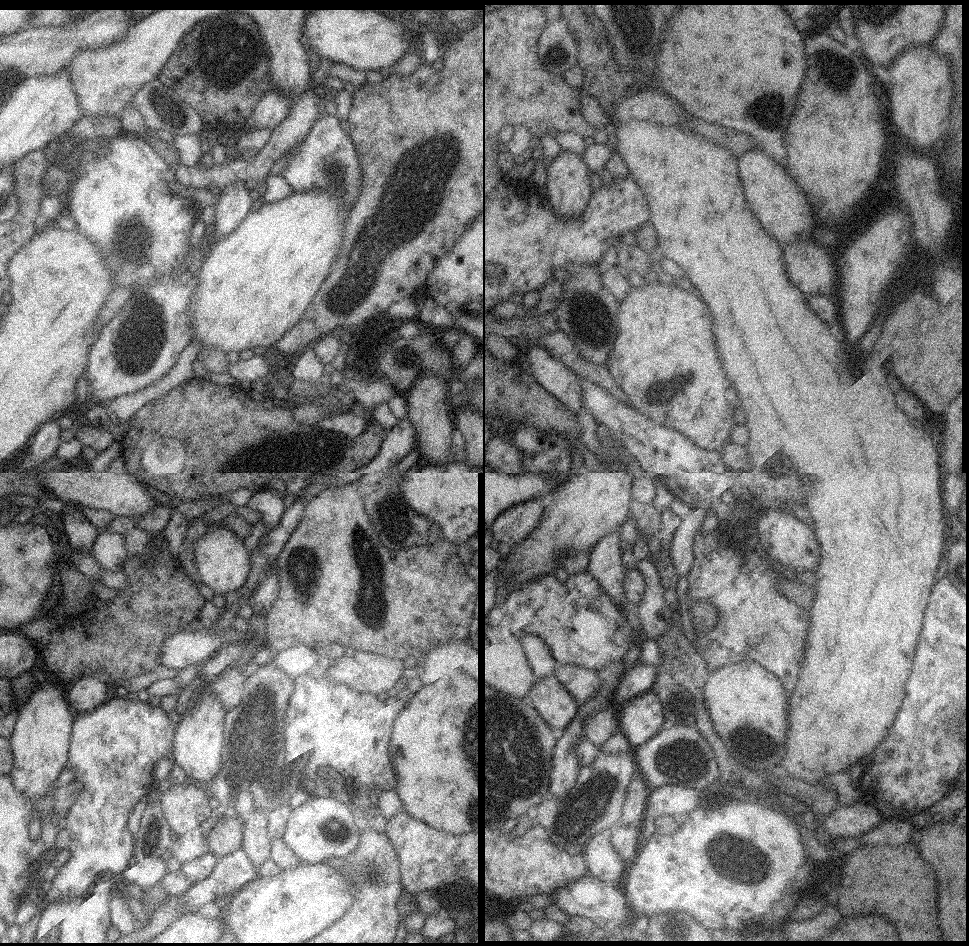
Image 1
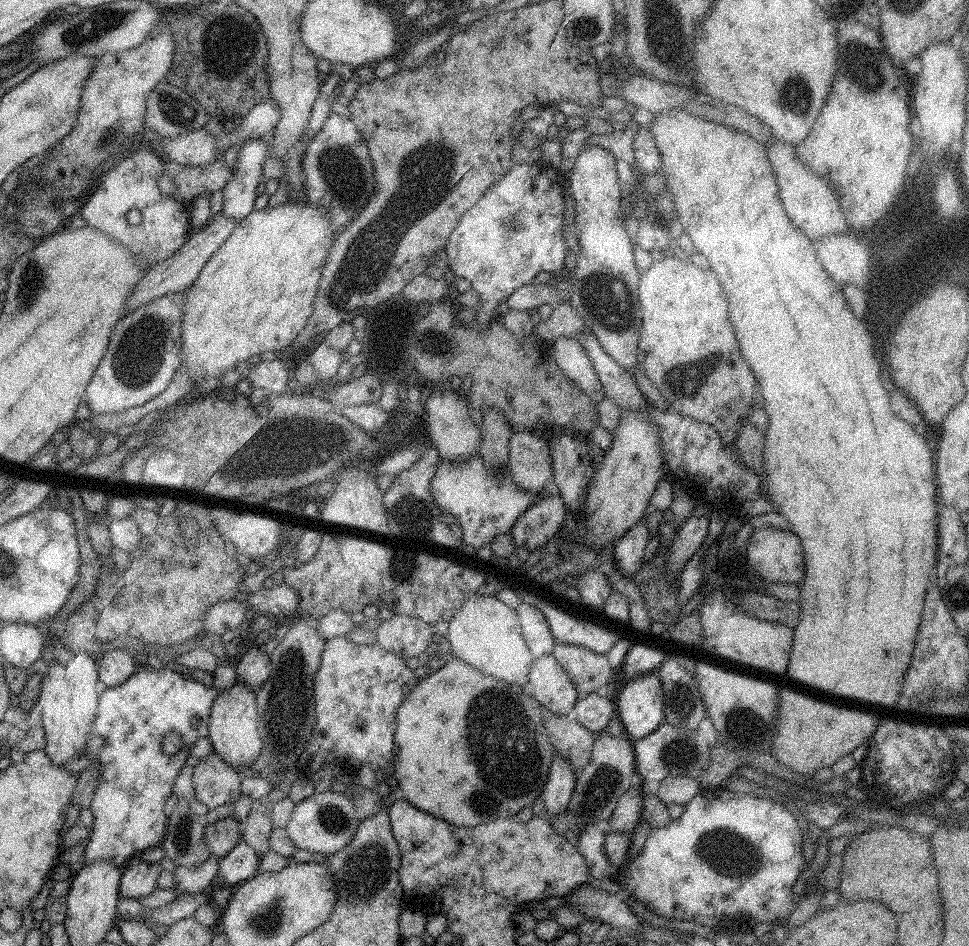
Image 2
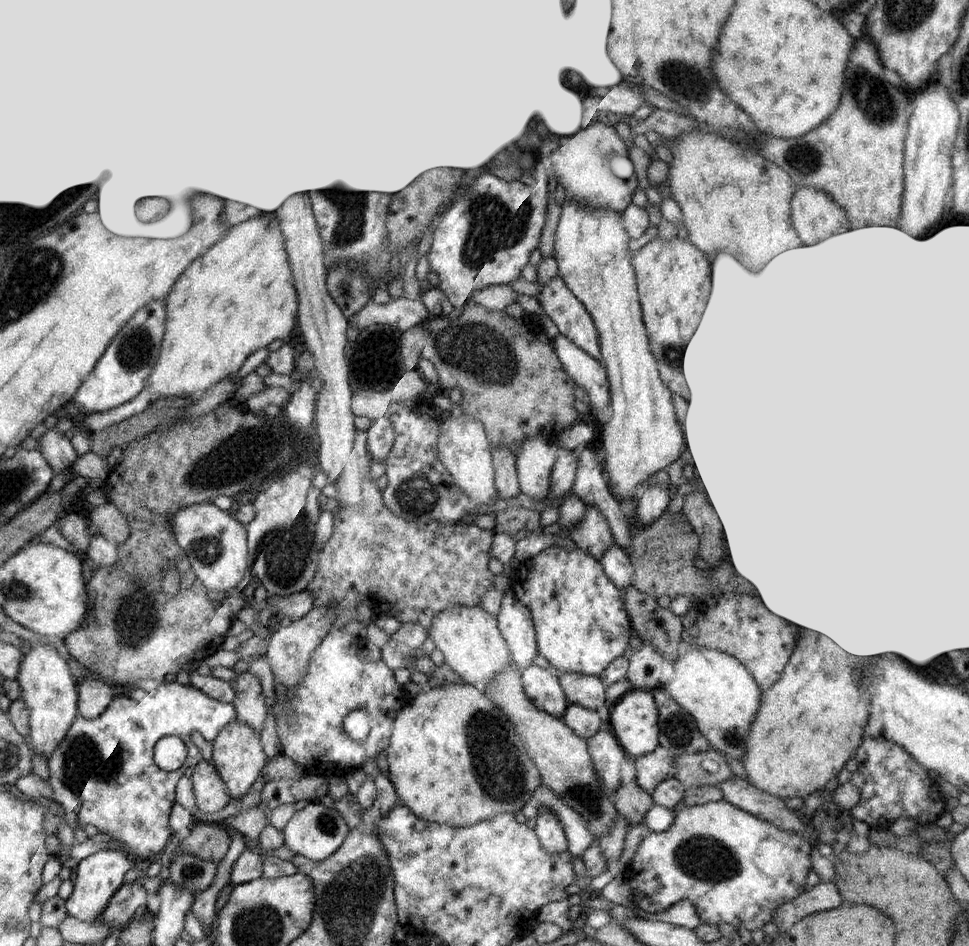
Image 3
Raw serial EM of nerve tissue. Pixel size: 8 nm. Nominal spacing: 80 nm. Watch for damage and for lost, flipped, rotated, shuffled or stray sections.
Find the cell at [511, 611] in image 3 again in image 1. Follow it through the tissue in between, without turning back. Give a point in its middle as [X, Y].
[539, 653]

